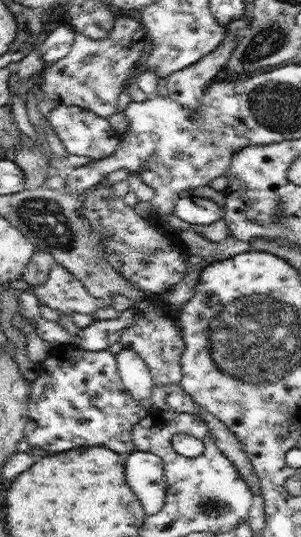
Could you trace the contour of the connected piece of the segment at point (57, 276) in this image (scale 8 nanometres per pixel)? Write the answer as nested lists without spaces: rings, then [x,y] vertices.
[[[52,263],[47,280],[29,290],[41,304],[53,310],[73,316],[73,313],[94,315],[111,306],[111,302],[93,297],[85,287],[61,264]]]

